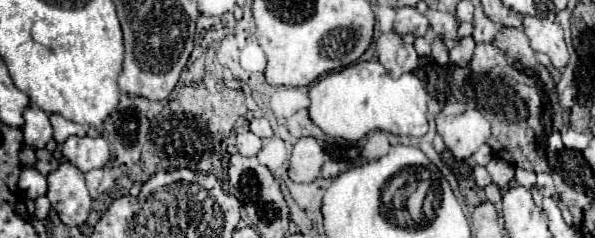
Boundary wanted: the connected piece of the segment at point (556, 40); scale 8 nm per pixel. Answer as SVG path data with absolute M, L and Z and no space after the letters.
M525 17L523 29L525 29L525 35L531 39L531 47L535 51L549 55L553 67L561 69L567 65L569 53L565 47L563 31L555 21L539 19L539 17Z

